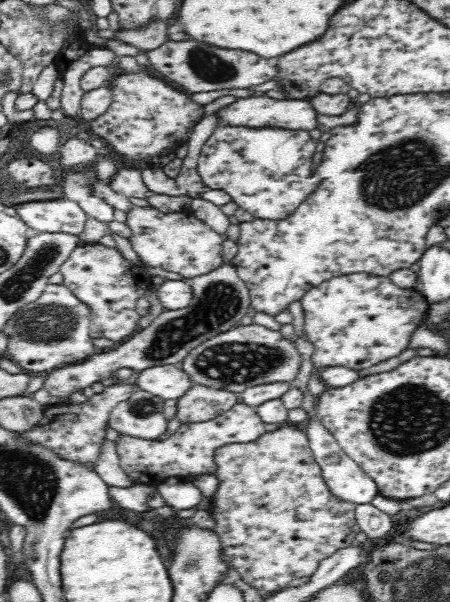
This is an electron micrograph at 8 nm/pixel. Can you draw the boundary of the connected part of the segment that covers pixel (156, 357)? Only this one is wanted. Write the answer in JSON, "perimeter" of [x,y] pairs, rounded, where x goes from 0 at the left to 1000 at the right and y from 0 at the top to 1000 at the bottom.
{"perimeter":[[[511,439],[416,463],[427,480],[427,495],[407,513],[362,515],[331,542],[300,551],[282,566],[240,585],[207,588],[182,601],[147,605],[100,618],[93,645],[104,646],[118,659],[158,659],[162,653],[189,643],[251,626],[262,613],[287,610],[302,620],[351,606],[398,605],[416,588],[444,570],[520,545],[544,523],[556,508],[556,483],[549,472],[531,460],[527,449]]]}

